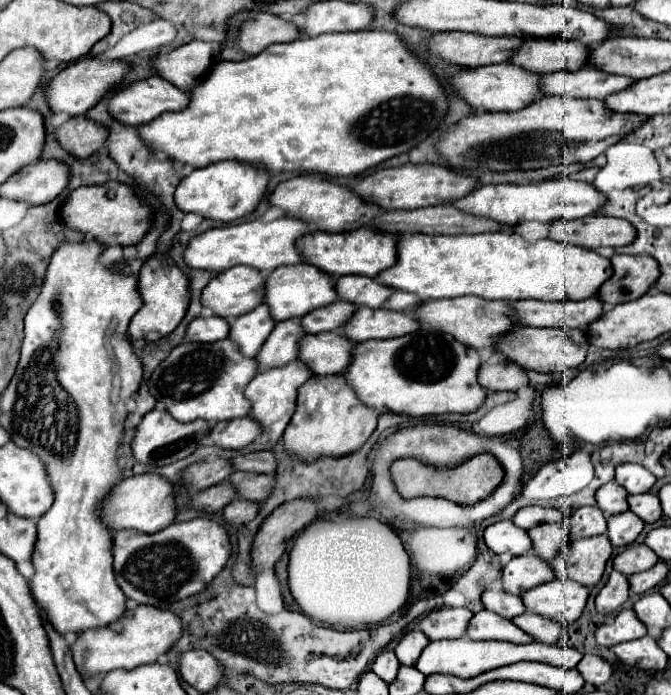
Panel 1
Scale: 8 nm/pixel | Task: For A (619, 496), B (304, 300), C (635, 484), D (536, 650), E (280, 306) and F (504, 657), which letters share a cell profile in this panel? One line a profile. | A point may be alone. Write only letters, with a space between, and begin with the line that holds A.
A
B E
C
D F

